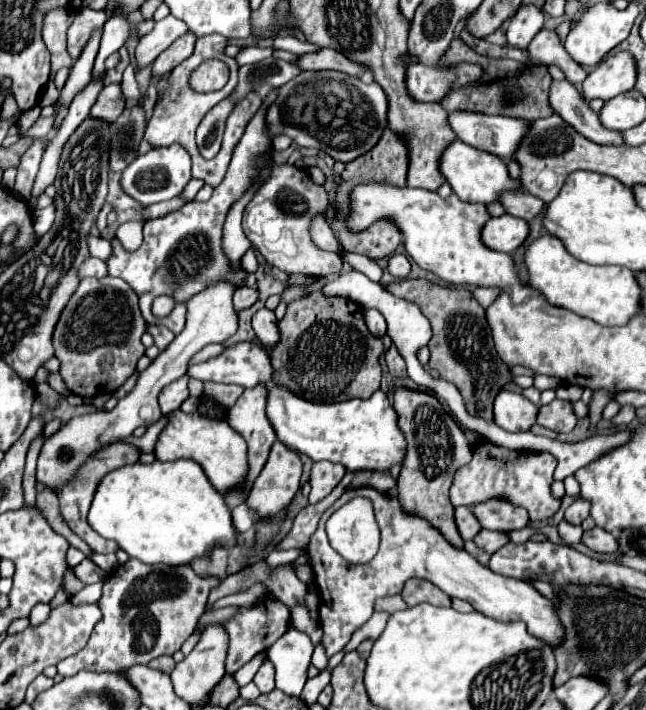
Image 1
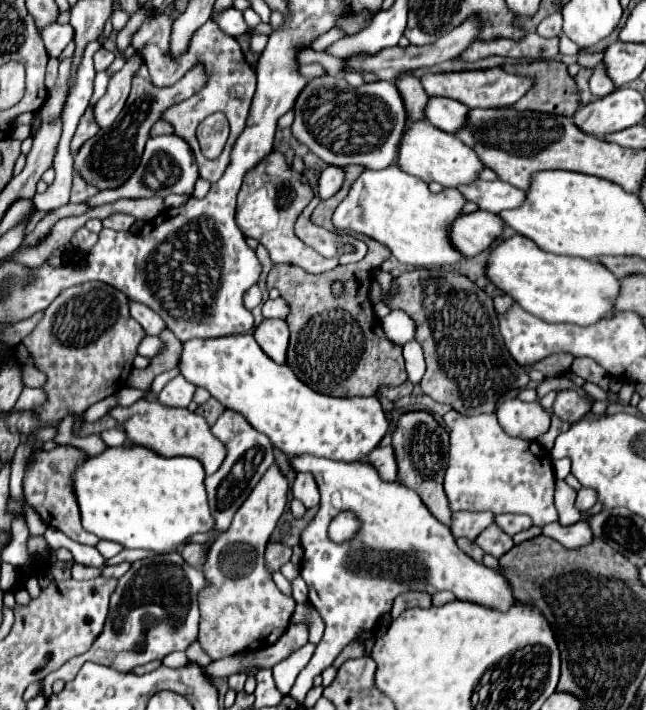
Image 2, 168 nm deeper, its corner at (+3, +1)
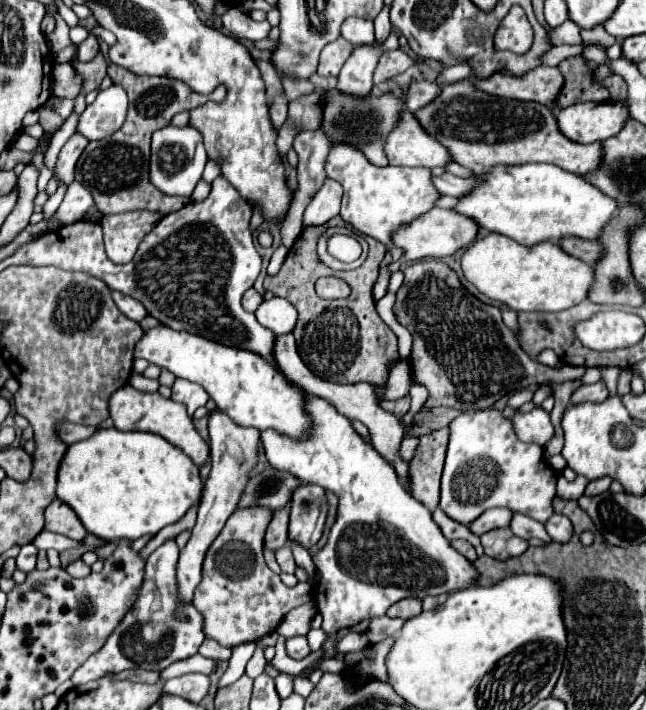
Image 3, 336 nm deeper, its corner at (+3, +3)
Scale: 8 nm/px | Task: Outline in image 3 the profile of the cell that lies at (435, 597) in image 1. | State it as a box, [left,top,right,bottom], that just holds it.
[387,599,421,619]

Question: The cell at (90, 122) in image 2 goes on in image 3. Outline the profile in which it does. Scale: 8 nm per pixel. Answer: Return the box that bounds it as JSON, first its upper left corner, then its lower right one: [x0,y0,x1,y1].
[53,133,87,185]

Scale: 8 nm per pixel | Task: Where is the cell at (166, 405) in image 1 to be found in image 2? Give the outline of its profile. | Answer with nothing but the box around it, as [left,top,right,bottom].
[159,375,195,407]

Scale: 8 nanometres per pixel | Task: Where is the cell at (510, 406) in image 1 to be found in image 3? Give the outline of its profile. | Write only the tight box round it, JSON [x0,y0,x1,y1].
[513,407,555,447]

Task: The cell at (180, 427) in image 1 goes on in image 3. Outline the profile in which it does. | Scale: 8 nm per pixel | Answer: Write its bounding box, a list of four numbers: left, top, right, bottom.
[109,385,209,465]

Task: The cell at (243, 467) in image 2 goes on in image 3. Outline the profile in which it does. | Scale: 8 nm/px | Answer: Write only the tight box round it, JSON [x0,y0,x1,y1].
[177,411,259,605]

